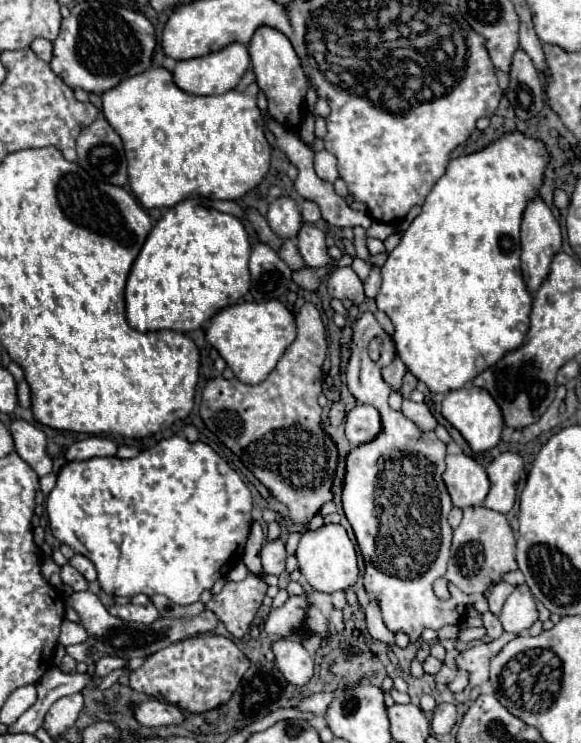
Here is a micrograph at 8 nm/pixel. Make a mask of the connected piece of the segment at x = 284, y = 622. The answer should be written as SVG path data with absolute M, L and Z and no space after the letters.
M307 593L289 597L283 607L271 609L267 621L263 623L263 631L277 637L289 637L289 633L301 633L301 629L305 627L305 613L309 605L311 603Z

